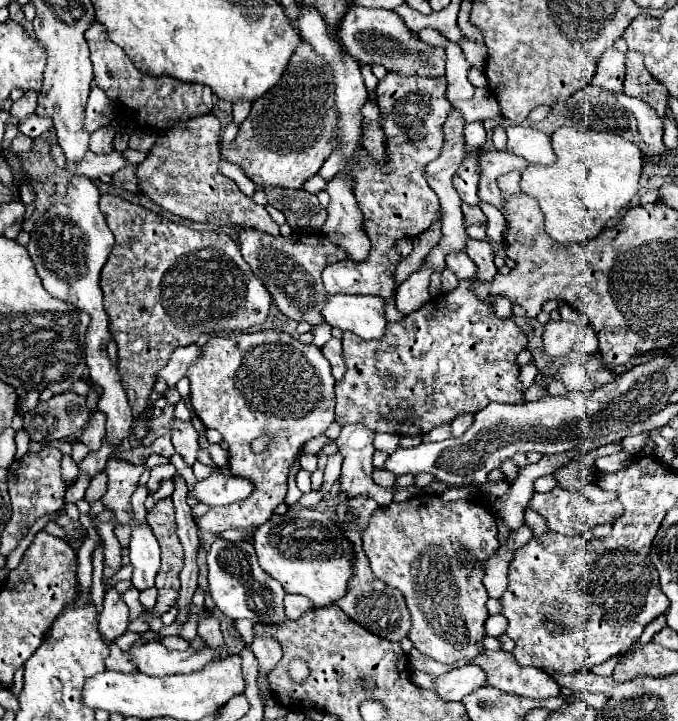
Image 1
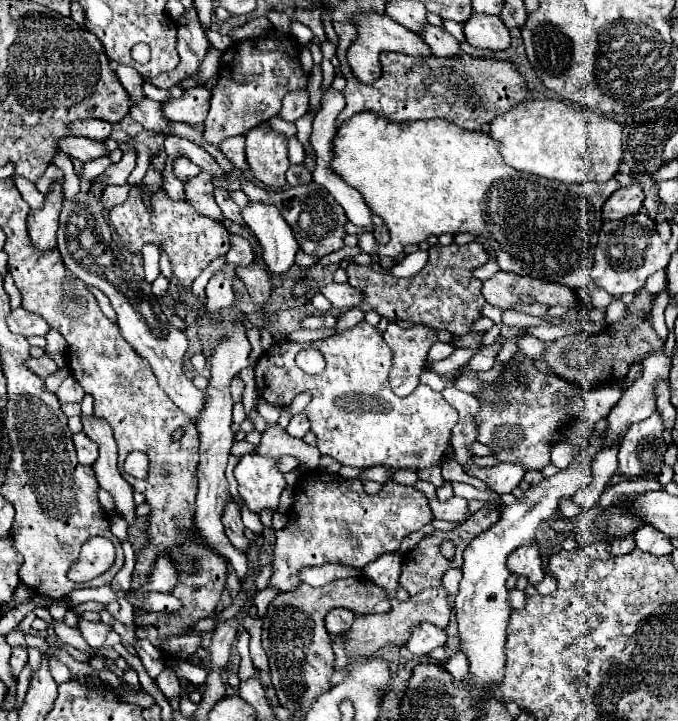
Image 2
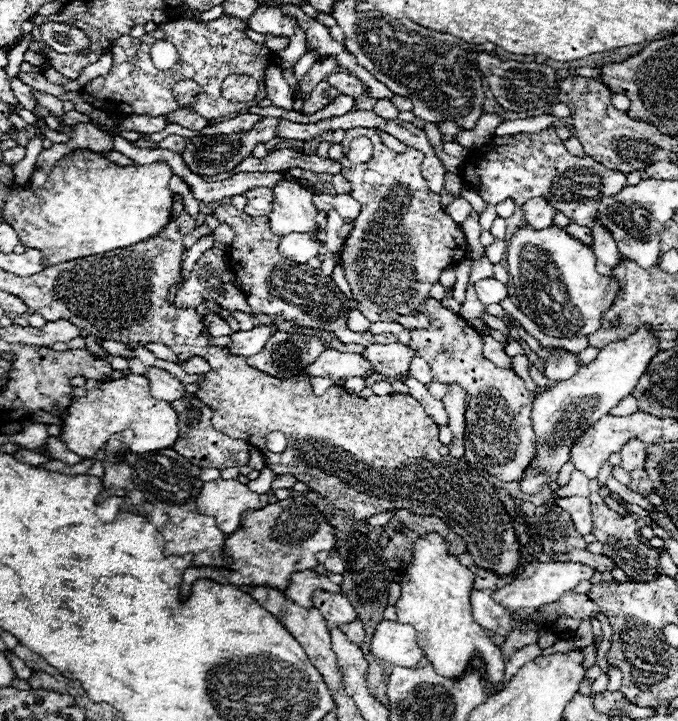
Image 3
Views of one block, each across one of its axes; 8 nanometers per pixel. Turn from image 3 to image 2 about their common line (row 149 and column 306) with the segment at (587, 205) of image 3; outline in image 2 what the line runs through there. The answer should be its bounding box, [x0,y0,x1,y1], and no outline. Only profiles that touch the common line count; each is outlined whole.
[270,470,434,592]

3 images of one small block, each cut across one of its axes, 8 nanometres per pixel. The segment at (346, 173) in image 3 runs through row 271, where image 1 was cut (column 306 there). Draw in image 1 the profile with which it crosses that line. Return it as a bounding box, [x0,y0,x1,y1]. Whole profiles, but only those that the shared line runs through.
[186,330,334,534]

